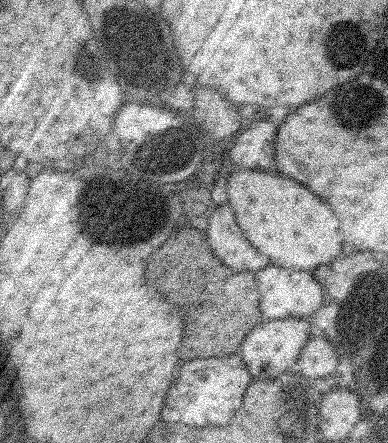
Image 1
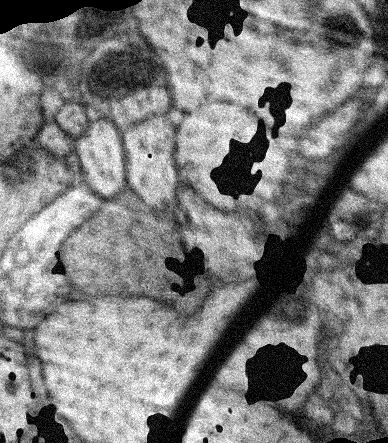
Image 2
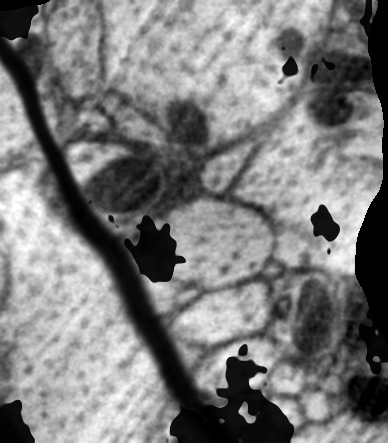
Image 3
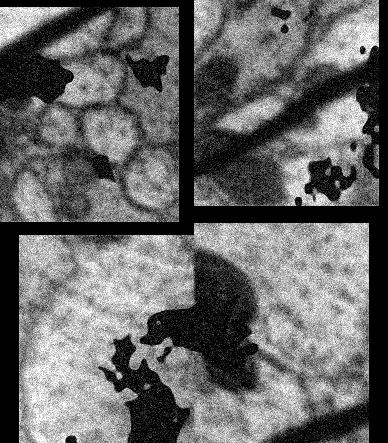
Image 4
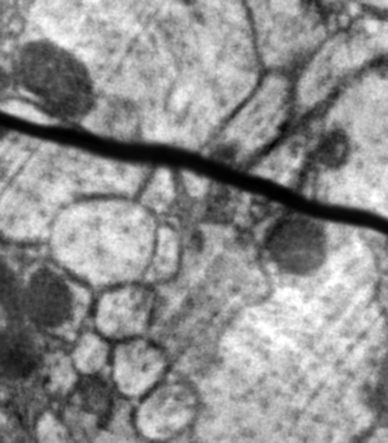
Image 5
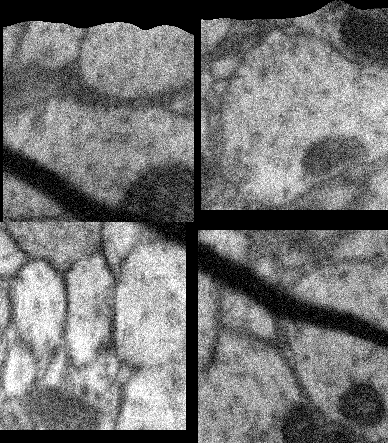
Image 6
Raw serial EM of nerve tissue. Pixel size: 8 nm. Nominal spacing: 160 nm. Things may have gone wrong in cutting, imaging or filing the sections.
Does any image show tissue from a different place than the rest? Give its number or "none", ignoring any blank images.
none

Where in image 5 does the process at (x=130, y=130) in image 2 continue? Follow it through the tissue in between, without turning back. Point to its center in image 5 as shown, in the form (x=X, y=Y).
(x=118, y=314)

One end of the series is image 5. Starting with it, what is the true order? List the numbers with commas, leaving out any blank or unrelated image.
5, 4, 1, 6, 3, 2

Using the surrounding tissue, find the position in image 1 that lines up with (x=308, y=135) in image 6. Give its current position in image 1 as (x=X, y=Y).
(x=68, y=69)

